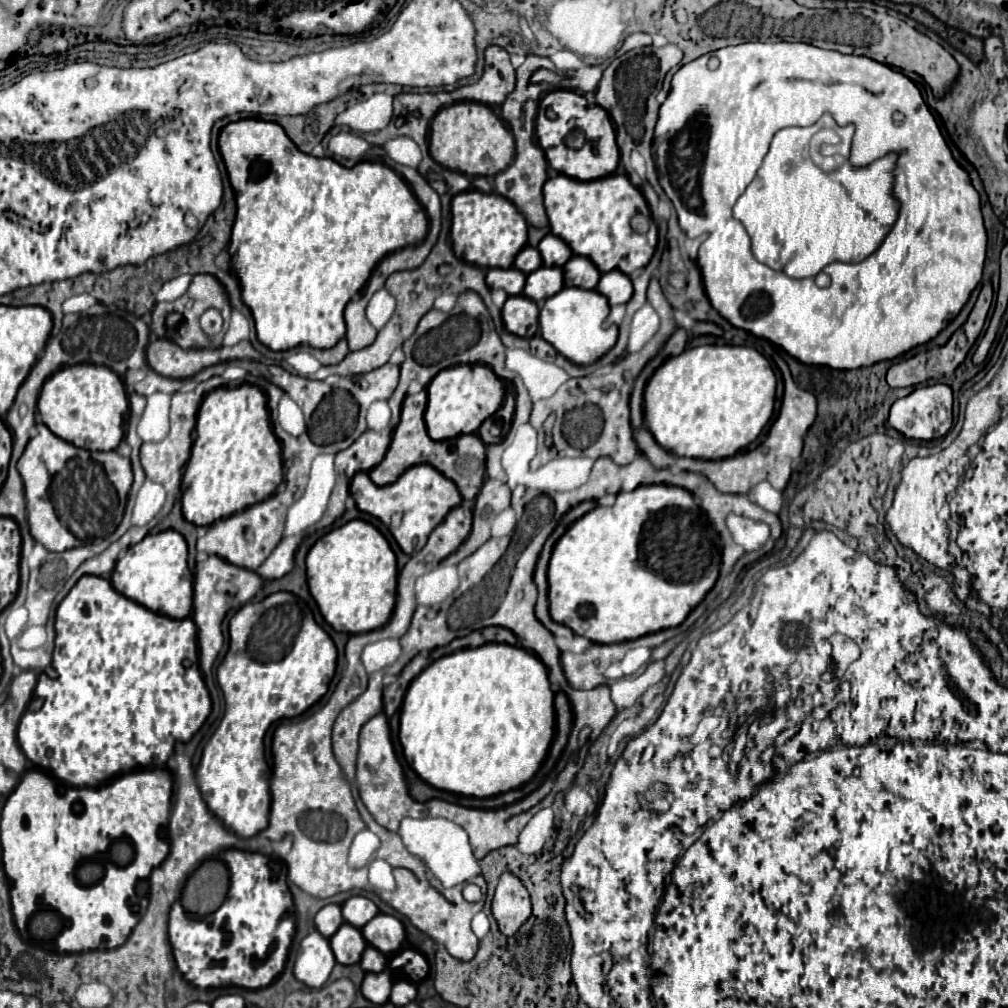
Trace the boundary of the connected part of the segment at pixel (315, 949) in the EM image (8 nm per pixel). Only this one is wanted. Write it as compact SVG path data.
M314 930L300 944L294 974L306 986L320 988L328 980L334 964L336 956L330 948L330 940Z

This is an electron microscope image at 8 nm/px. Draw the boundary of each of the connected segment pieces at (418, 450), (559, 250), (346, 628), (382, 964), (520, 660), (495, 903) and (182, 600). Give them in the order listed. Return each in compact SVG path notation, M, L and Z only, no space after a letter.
M422 390L418 394L410 394L410 396L404 398L402 418L400 418L400 424L394 430L392 444L390 444L384 460L378 466L374 466L374 470L370 470L368 474L370 474L370 478L372 478L374 484L386 486L386 484L396 482L398 476L404 470L408 470L410 466L430 464L436 470L440 470L446 478L450 478L458 486L464 502L470 504L476 498L476 494L480 492L482 482L484 482L484 472L486 472L486 444L480 440L478 434L462 434L458 438L440 440L440 442L432 440L428 436L426 422L424 422L426 400L428 400L426 390Z
M546 234L542 238L538 250L542 254L544 266L558 266L558 268L562 268L572 258L570 246L562 238L558 238L554 234Z
M350 520L322 536L306 558L308 586L324 620L338 632L360 634L382 628L396 604L396 556L378 528Z
M368 946L362 954L360 964L366 972L384 972L388 968L388 956L382 954L380 950L376 950L374 946Z
M510 644L464 648L434 660L410 684L400 714L400 744L408 764L434 788L488 798L526 784L554 738L556 712L548 668L528 650Z
M504 872L498 878L498 886L492 900L492 914L498 922L502 934L514 934L532 914L530 894L524 888L522 880L510 872Z
M176 530L146 534L142 542L130 546L128 552L116 562L112 572L112 586L126 598L146 606L152 612L170 618L190 616L194 576L188 568L188 546L184 536Z

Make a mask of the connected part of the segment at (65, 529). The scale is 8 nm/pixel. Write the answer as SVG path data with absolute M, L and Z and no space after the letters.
M42 422L36 430L38 434L28 442L18 460L18 472L26 490L32 538L44 544L50 552L64 552L102 540L122 520L128 488L132 484L130 458L120 456L116 450L88 452L76 448L52 434Z

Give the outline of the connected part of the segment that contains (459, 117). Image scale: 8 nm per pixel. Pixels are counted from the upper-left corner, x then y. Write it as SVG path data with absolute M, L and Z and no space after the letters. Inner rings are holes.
M456 102L444 106L434 116L430 132L430 154L438 164L450 170L470 176L494 176L512 162L514 136L486 104Z

